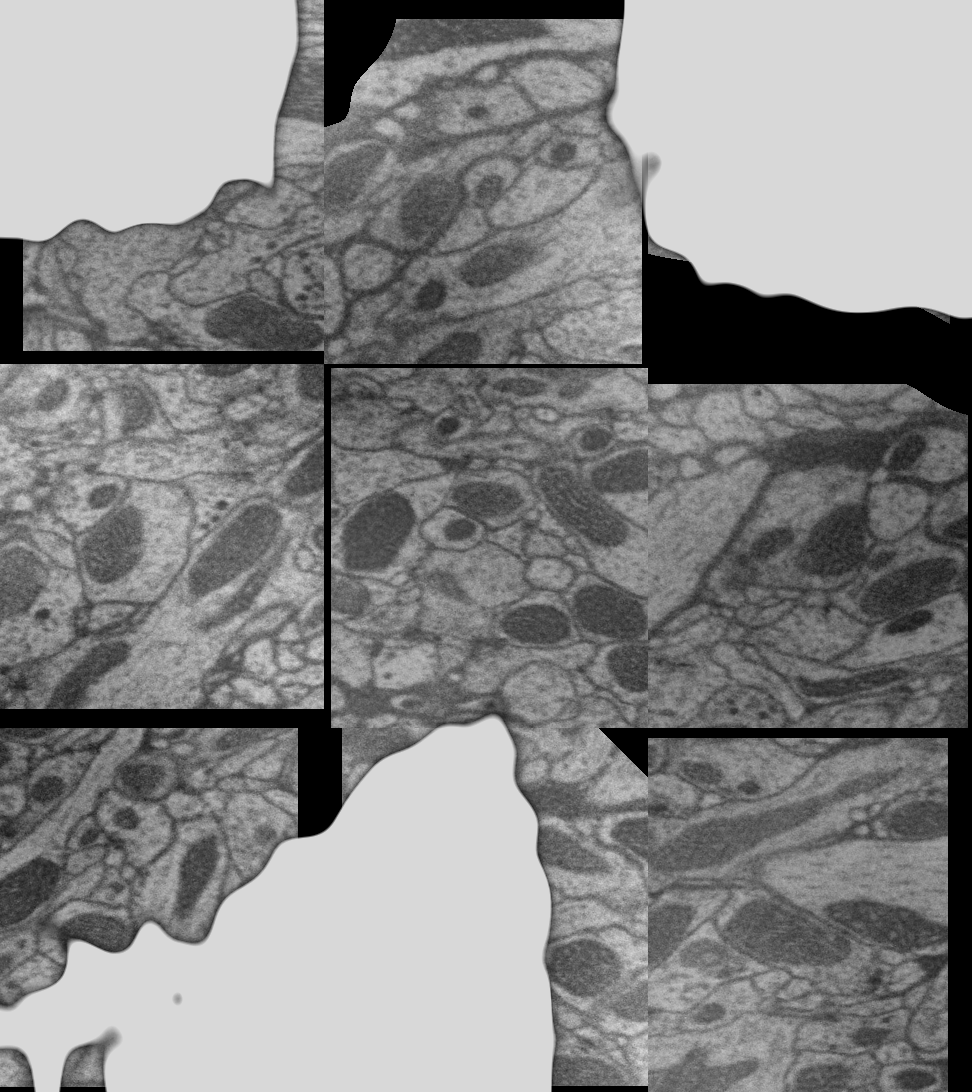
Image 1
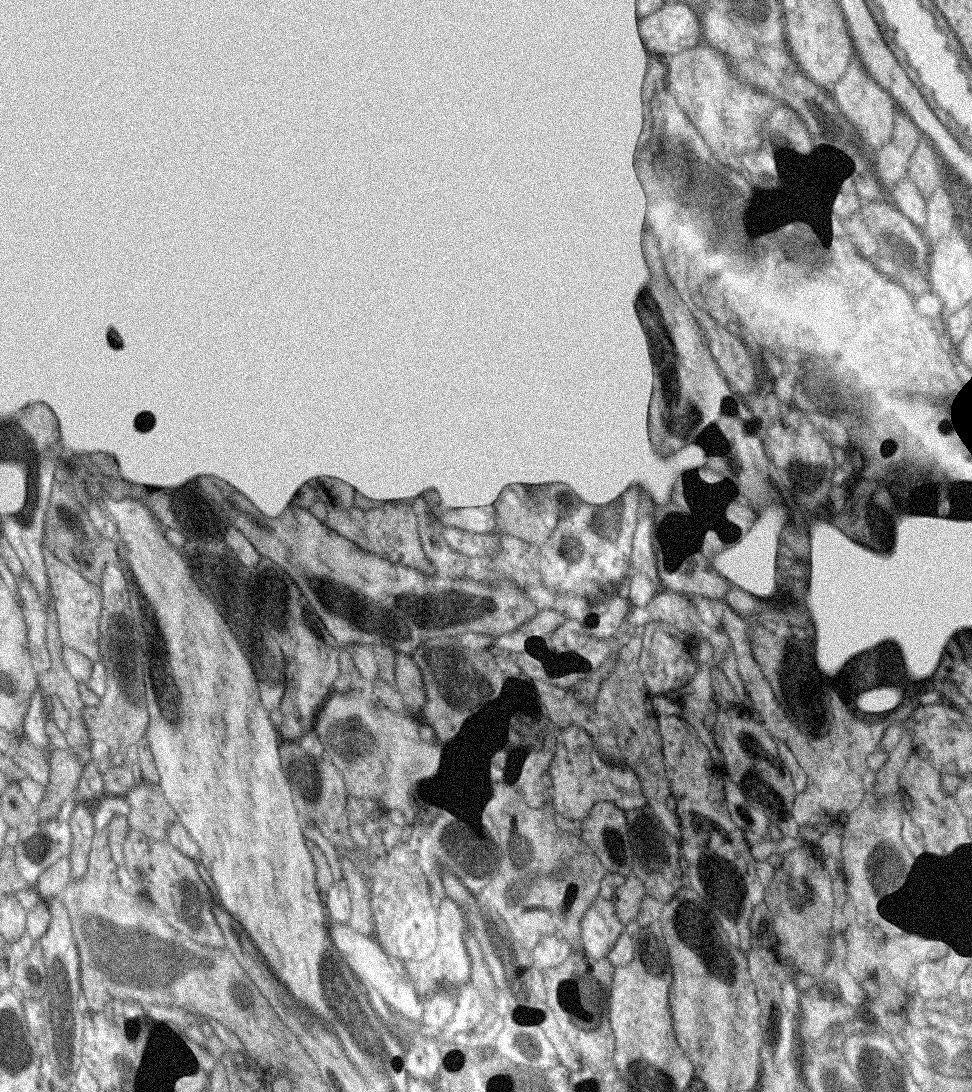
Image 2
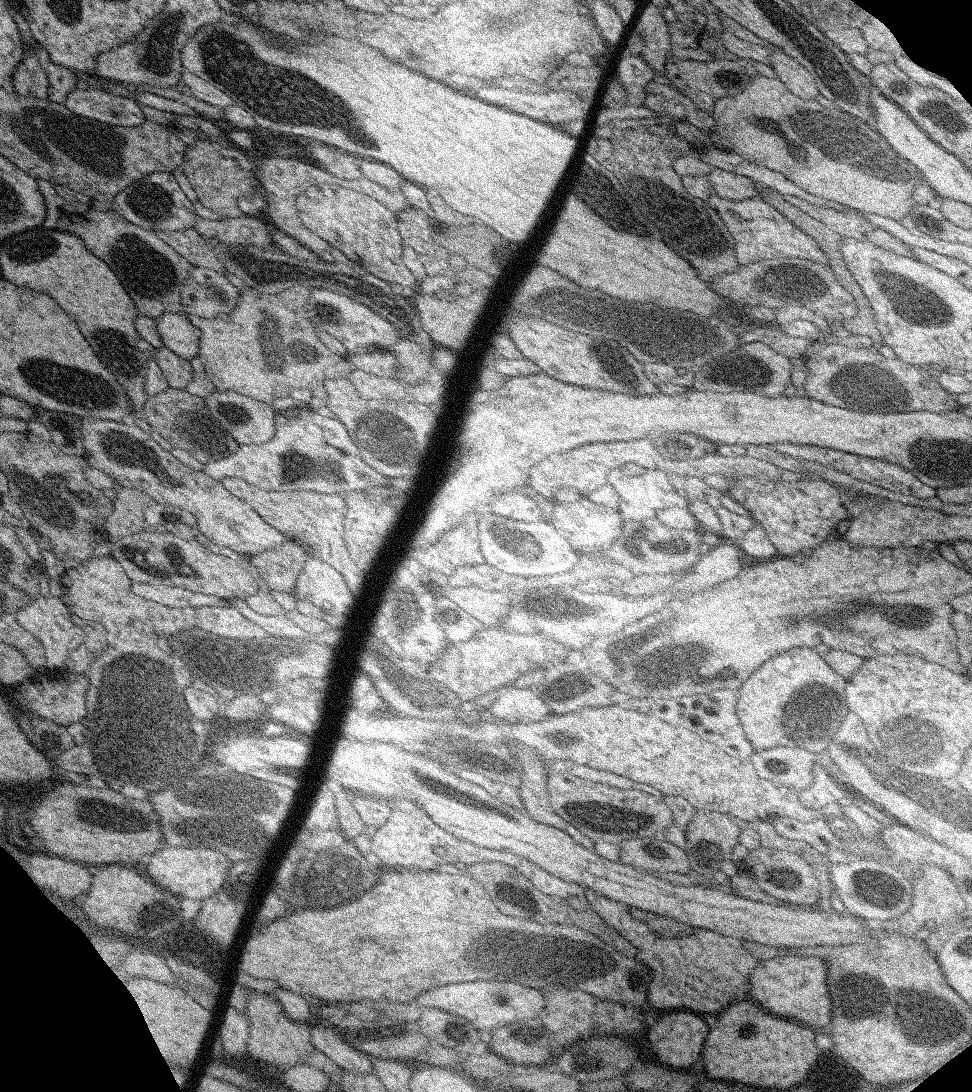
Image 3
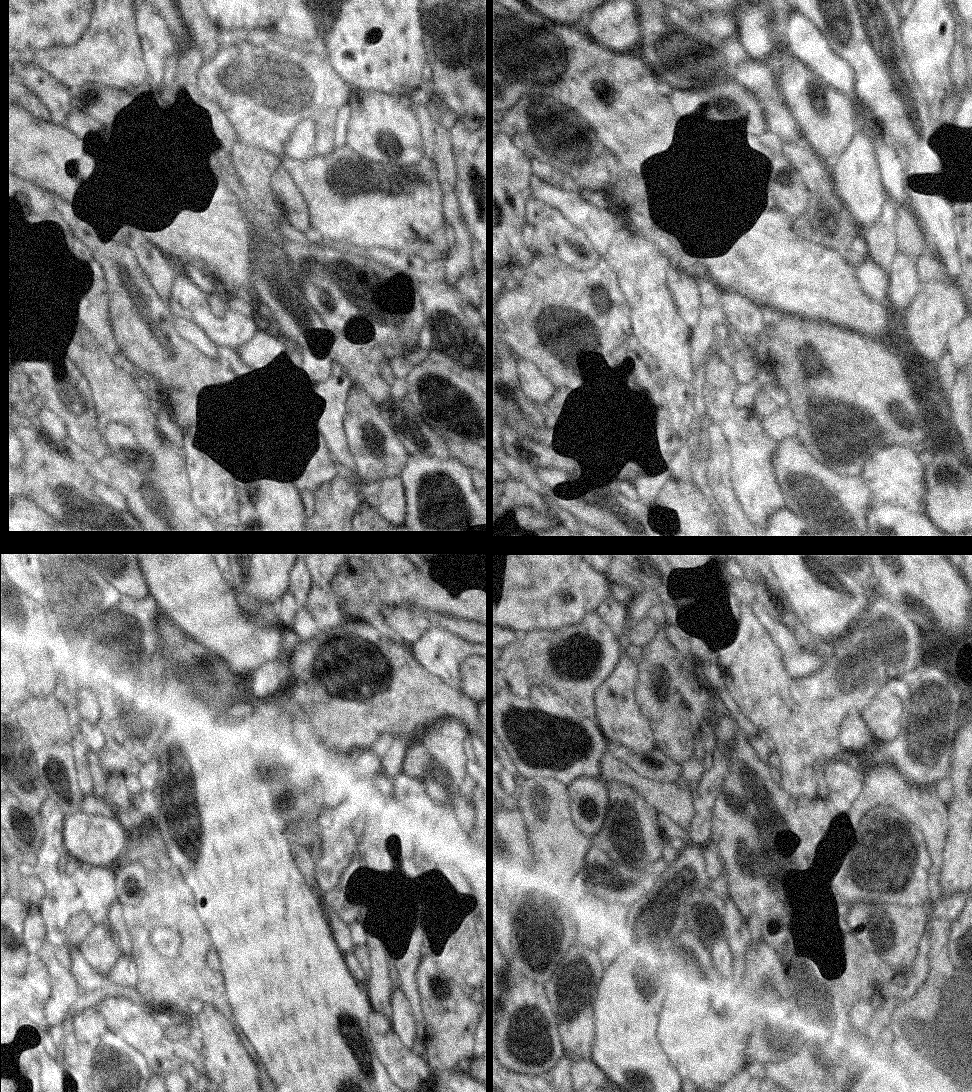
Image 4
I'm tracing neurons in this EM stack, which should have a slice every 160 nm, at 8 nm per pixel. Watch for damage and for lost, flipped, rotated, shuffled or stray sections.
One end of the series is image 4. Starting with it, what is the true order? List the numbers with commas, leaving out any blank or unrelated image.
4, 1, 3, 2

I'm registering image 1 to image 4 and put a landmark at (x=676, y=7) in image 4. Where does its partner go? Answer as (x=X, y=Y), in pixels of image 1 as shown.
(x=363, y=222)

